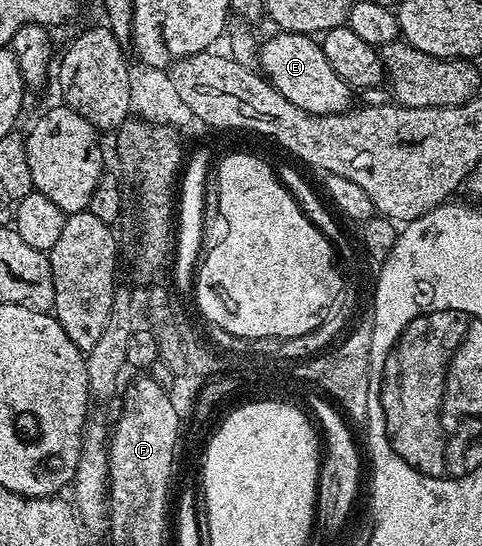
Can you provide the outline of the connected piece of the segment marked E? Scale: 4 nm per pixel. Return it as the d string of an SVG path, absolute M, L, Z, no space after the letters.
M279 31L272 39L262 40L258 48L259 71L262 78L267 79L285 97L285 101L293 101L297 109L305 109L305 113L328 115L348 110L353 103L353 89L337 73L333 73L333 65L325 58L322 42L310 35Z

